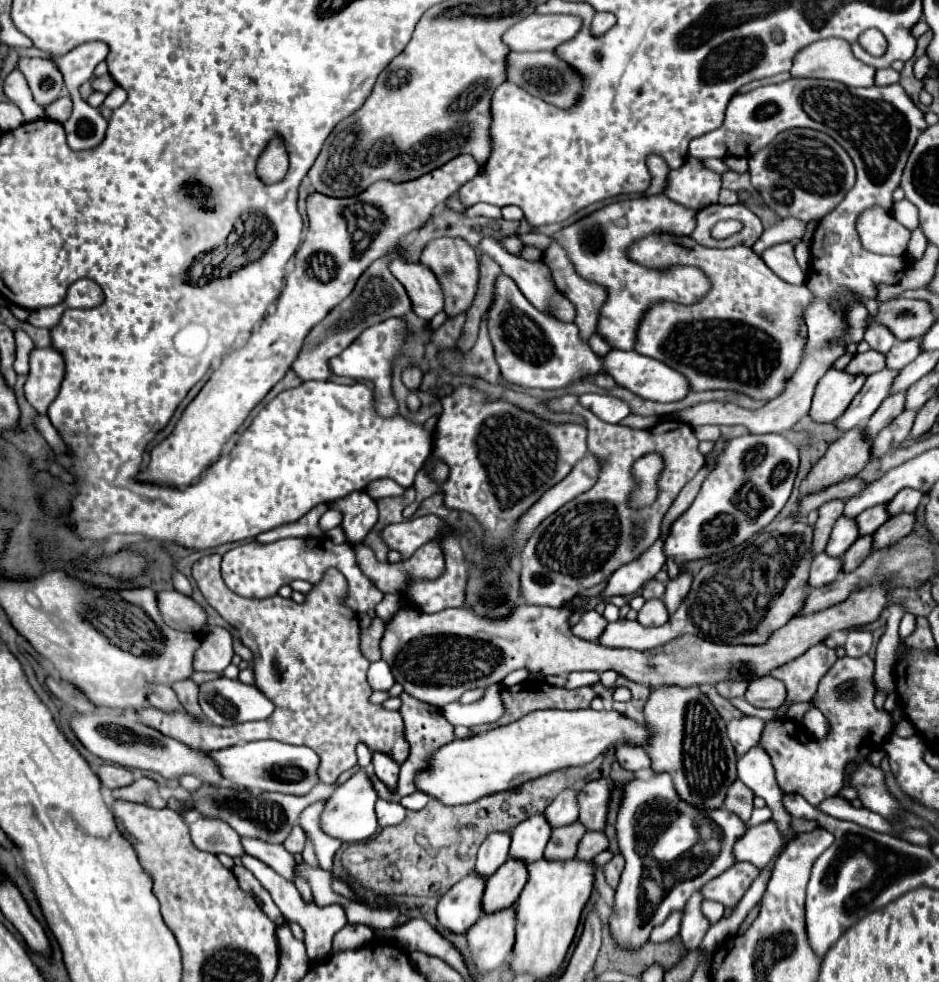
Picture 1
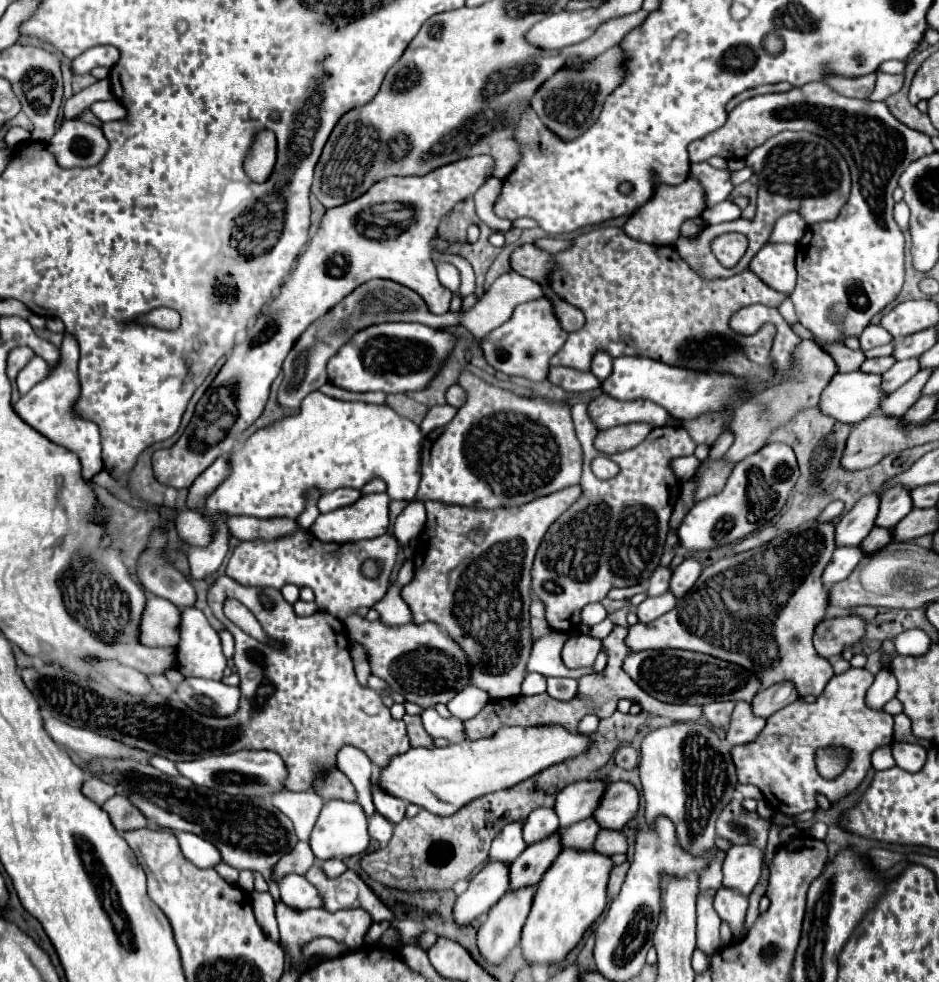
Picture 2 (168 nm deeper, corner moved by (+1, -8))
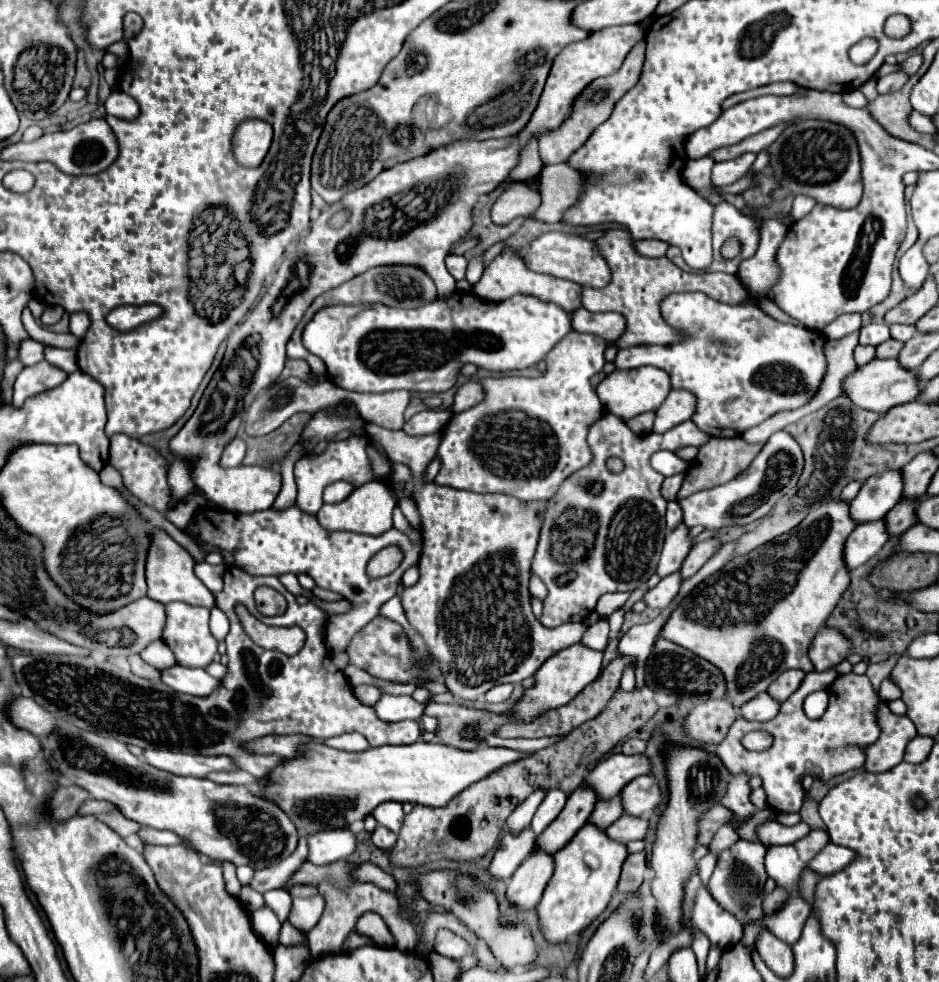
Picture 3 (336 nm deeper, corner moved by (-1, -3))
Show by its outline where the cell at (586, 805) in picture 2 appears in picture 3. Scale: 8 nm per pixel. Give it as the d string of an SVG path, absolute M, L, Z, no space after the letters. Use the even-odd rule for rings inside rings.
M611 754L589 772L585 784L591 786L599 798L609 798L619 794L633 778L649 772L651 772L651 762L645 754L637 756Z

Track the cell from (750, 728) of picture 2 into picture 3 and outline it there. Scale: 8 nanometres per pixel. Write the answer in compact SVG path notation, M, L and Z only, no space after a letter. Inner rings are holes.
M761 692L759 696L755 696L753 700L749 700L743 708L741 708L741 714L747 718L747 720L771 720L777 716L779 712L779 702L777 700L771 700L771 696L767 692Z

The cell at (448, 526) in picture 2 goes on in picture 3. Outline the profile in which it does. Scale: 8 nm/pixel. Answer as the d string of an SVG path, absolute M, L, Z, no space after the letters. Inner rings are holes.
M367 424L365 432L367 436L371 436L375 444L383 446L385 454L393 462L405 464L413 472L413 480L415 480L413 500L419 508L421 522L423 522L423 554L419 560L419 582L401 592L401 602L409 624L421 634L429 656L441 668L441 676L447 690L455 698L475 702L475 698L483 696L493 686L499 686L505 682L511 682L511 684L523 682L525 678L533 676L549 656L553 656L563 648L569 648L571 644L577 644L583 638L587 624L561 624L557 630L549 630L541 626L531 612L527 584L529 584L531 560L537 548L537 538L541 528L541 512L545 510L547 500L521 502L505 494L473 494L467 490L453 490L447 486L439 486L435 482L425 482L423 476L425 476L427 464L437 456L437 448L441 444L439 432L429 436L407 436L403 430L393 432L377 424ZM445 622L447 622L447 644L435 644L439 626Z

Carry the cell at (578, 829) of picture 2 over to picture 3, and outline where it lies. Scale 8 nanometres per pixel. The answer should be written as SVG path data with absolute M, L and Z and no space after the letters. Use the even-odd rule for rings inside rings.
M617 794L617 796L609 798L609 800L599 800L599 802L595 804L595 810L593 810L589 822L593 822L595 826L599 826L599 828L605 830L605 828L611 826L621 814L623 814L623 802L621 802L621 796Z

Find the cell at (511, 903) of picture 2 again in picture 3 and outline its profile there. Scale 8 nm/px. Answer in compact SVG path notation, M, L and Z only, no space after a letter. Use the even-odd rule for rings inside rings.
M543 850L531 852L531 856L521 862L517 872L509 880L507 886L509 900L519 908L537 906L551 874L553 874L553 856Z

